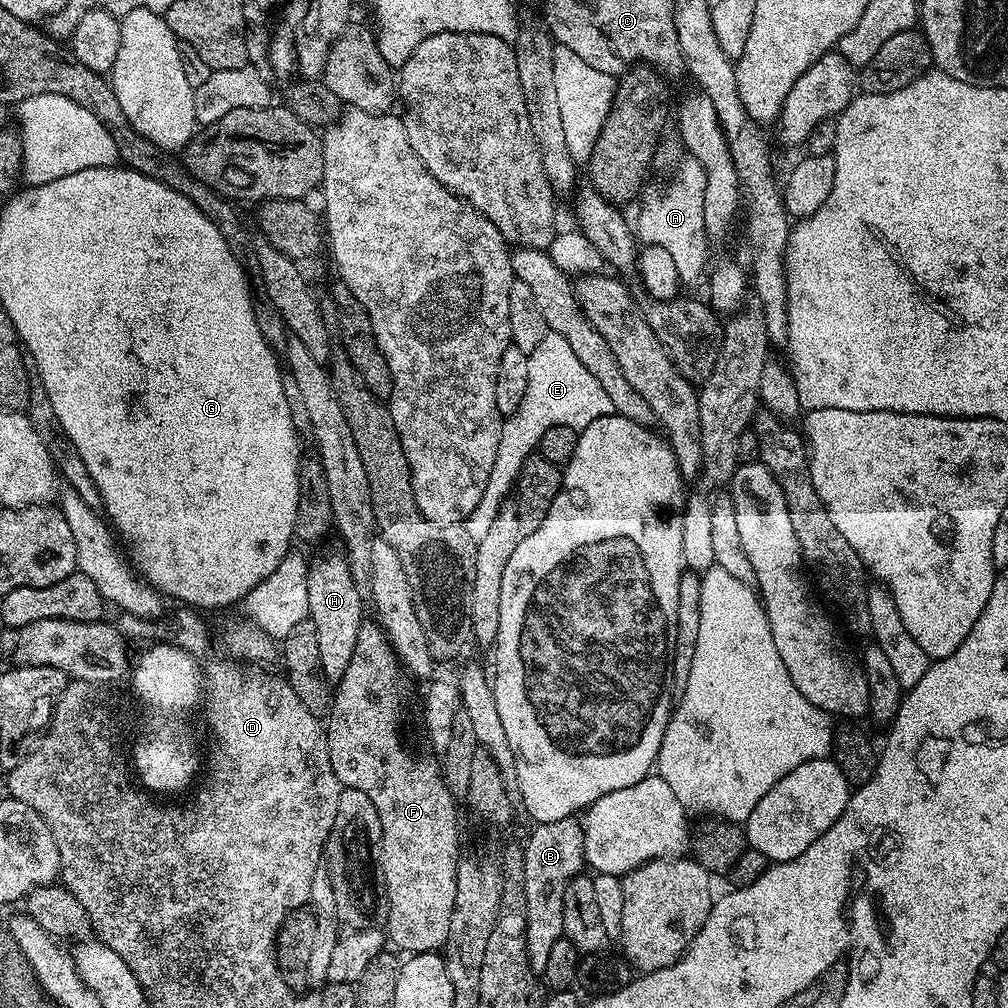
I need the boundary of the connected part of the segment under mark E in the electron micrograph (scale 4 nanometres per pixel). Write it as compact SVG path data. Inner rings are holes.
M548 332L542 342L528 355L529 381L522 403L514 414L503 419L502 437L498 442L490 479L480 500L496 500L501 507L511 495L518 474L528 456L540 445L542 434L553 425L569 426L579 432L600 417L613 415L613 402L597 378L583 366L570 347L570 342L560 334Z

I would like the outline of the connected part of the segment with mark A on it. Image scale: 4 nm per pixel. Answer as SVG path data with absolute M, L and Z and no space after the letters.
M684 158L684 161L677 166L676 173L673 174L672 181L668 184L668 189L666 189L661 196L656 196L653 200L646 201L644 209L640 212L640 228L638 224L639 239L643 241L644 244L662 246L662 250L669 252L675 268L678 269L680 283L684 286L696 284L699 280L701 283L702 277L705 275L706 269L710 264L710 259L708 260L710 245L708 243L704 219L702 218L702 197L705 195L706 170L702 170L702 166L697 160Z

